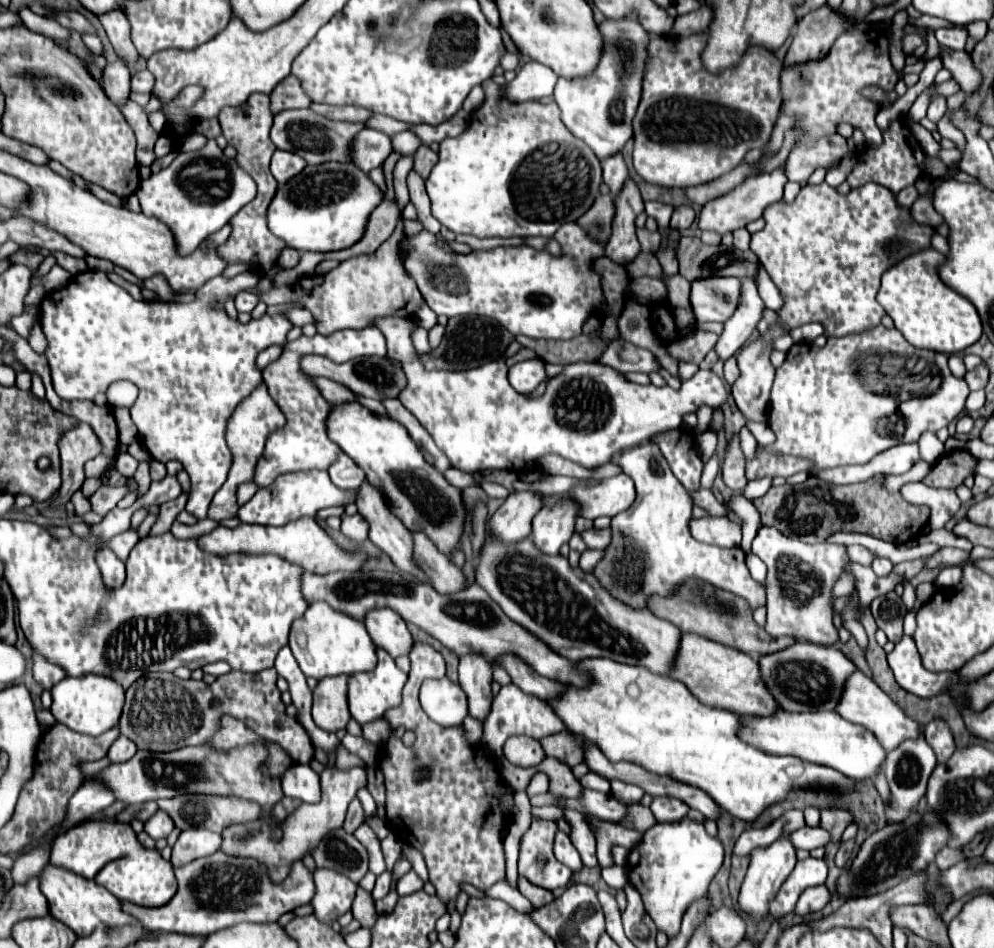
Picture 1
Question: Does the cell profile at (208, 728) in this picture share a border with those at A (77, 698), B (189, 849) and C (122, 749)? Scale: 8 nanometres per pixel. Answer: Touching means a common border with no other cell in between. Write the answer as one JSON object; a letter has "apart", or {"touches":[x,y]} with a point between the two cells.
{"A":{"touches":[122,707]},"B":"apart","C":{"touches":[130,740]}}

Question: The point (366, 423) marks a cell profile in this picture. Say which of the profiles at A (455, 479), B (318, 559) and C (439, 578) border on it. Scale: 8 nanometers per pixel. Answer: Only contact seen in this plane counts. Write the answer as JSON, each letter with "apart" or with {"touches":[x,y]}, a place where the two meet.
{"A":{"touches":[449,482]},"B":"apart","C":{"touches":[431,540]}}

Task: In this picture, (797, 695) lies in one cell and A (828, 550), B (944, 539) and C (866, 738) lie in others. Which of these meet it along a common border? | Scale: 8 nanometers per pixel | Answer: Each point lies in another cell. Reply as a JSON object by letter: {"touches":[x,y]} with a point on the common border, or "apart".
{"A":{"touches":[815,643]},"B":"apart","C":{"touches":[804,711]}}

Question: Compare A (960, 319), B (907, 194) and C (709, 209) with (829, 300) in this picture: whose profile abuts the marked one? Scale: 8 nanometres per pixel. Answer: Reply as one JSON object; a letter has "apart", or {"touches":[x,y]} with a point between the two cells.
{"A":{"touches":[889,268]},"B":{"touches":[899,203]},"C":{"touches":[769,205]}}

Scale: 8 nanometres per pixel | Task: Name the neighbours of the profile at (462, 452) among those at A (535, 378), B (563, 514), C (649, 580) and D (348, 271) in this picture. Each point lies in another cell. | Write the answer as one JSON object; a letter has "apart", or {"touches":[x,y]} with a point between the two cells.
{"A":{"touches":[517,390]},"B":"apart","C":{"touches":[635,447]},"D":{"touches":[390,316]}}

